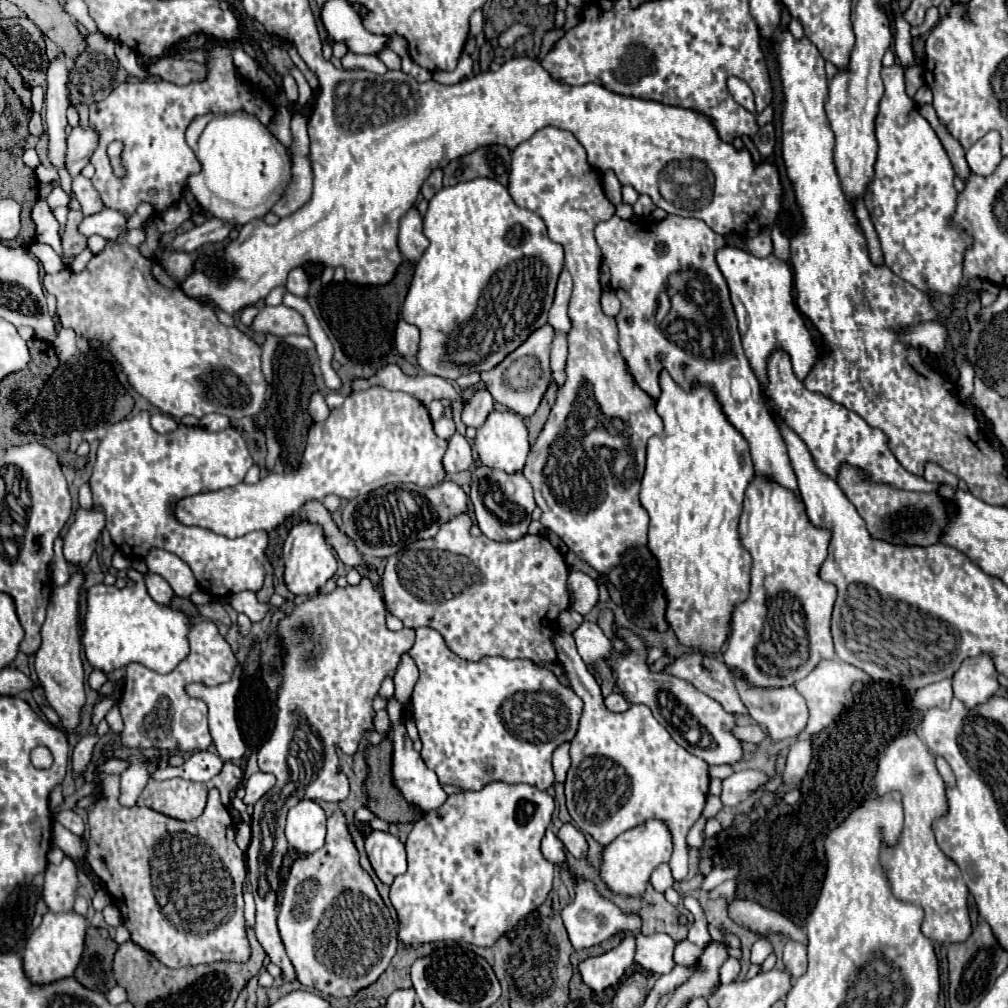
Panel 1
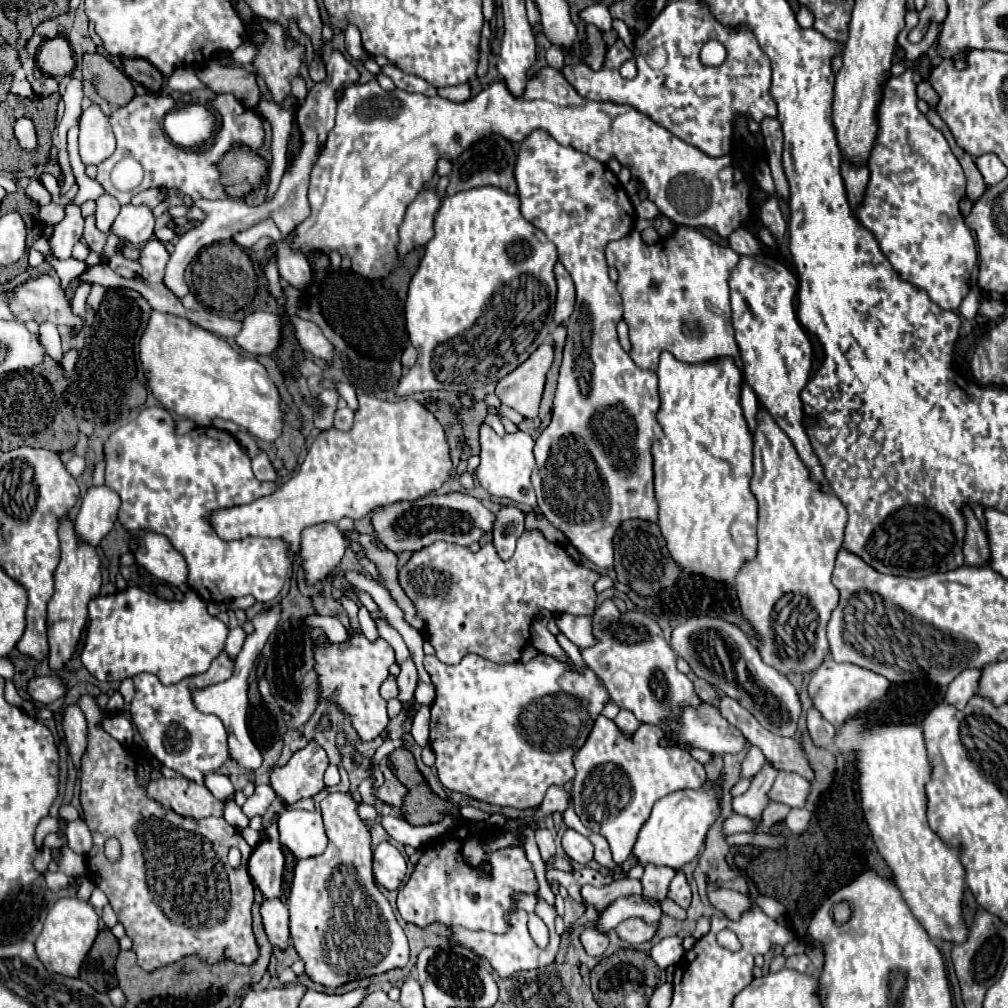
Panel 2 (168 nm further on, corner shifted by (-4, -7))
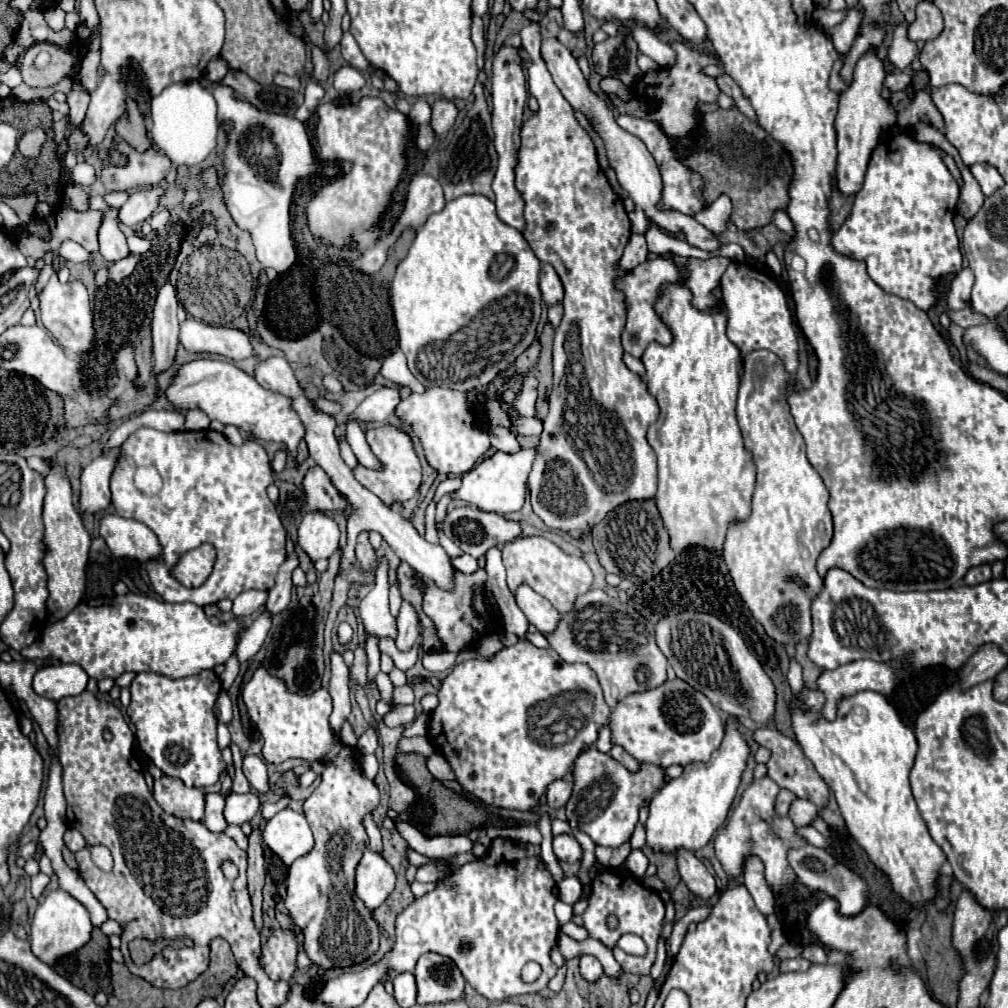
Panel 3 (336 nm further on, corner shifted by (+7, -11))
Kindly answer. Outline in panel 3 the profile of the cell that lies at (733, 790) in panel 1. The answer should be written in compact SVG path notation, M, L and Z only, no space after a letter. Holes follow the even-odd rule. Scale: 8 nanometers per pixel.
M797 798L789 810L789 818L793 820L793 824L797 828L803 828L803 826L811 826L813 820L819 818L819 808L815 804L811 804L809 800L801 800Z

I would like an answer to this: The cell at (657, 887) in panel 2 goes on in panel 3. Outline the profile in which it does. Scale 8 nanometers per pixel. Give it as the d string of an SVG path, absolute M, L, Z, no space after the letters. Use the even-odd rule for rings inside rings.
M631 850L631 854L625 858L625 866L629 866L631 872L647 872L649 860L641 850Z

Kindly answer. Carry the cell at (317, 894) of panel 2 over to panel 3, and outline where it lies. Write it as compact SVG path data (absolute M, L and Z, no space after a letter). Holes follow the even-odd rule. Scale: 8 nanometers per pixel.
M259 666L253 678L243 686L241 696L249 718L265 740L263 758L267 762L281 764L287 758L303 758L321 760L325 764L321 784L303 802L303 814L313 830L315 846L289 868L285 908L293 924L303 930L303 948L313 964L321 968L361 964L379 948L379 926L373 914L355 896L355 866L369 842L363 818L379 806L379 790L363 776L355 748L345 746L331 730L329 716L333 704L325 688L319 688L313 696L297 696L297 692L285 688L283 680L277 680Z

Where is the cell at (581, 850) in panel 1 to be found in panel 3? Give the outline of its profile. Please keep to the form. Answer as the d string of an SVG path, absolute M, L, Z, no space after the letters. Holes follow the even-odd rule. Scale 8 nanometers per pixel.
M561 834L553 838L553 852L559 858L559 862L569 862L569 864L579 862L583 856L579 842L569 834Z

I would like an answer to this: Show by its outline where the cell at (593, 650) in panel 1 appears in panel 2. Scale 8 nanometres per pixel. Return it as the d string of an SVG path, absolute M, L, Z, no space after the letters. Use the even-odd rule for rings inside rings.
M560 614L556 618L560 632L572 640L578 648L590 648L596 644L596 638L592 636L592 618L588 616L574 616L574 614Z

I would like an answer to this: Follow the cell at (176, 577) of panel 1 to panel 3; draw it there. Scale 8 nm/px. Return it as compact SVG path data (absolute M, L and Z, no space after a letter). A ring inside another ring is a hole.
M105 514L99 522L99 534L119 558L135 558L139 562L153 560L161 554L161 546L153 530L137 520Z

